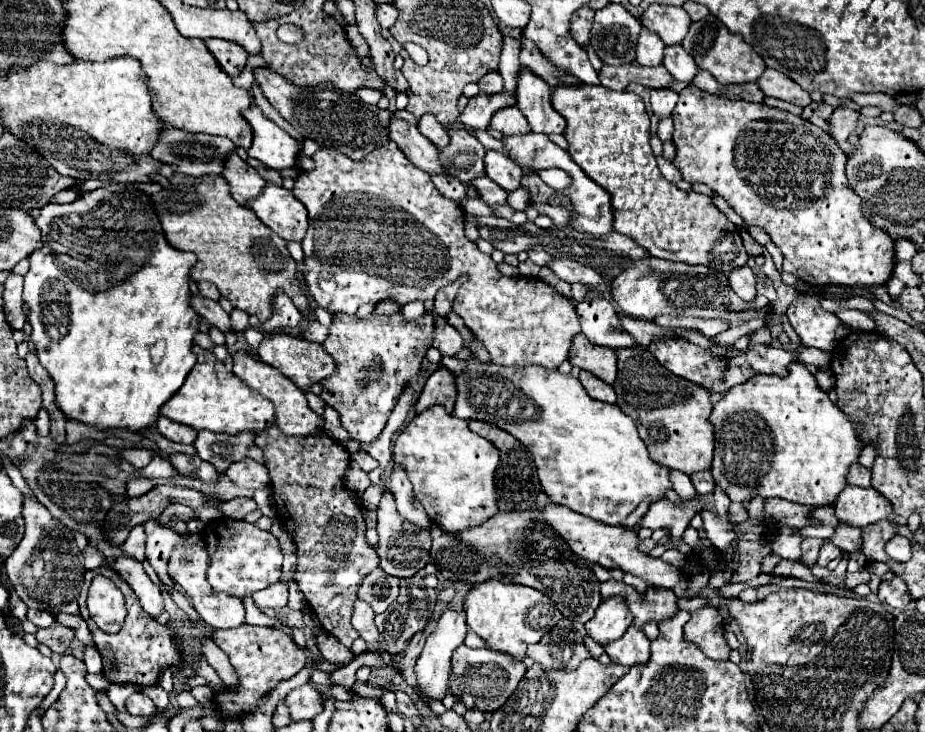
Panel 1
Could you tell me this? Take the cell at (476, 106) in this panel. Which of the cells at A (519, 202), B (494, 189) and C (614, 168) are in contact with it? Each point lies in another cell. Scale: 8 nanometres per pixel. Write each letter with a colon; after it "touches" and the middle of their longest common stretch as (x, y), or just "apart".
A: apart
B: apart
C: apart

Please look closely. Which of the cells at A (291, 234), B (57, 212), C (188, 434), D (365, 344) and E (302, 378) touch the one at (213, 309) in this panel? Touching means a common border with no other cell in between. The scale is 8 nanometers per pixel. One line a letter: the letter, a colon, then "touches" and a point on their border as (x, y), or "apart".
A: apart
B: touches (194, 308)
C: apart
D: apart
E: apart

